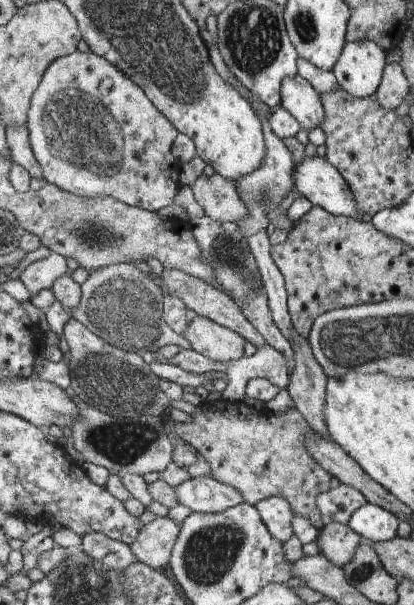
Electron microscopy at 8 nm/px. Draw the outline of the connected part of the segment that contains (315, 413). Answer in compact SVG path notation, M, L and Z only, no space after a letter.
M295 328L290 332L290 343L294 350L294 367L292 368L292 374L286 389L293 399L296 409L308 422L308 426L315 433L319 433L323 438L331 439L324 419L326 382L328 376L324 373L323 368L321 368L321 365L314 357L310 344L295 330Z

